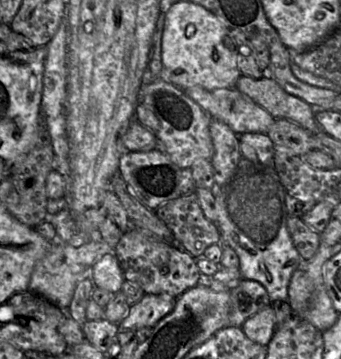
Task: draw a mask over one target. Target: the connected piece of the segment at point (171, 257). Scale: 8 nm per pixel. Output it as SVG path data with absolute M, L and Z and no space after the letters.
M139 229L128 230L114 249L126 281L138 284L146 294L168 294L173 297L179 297L199 285L201 273L195 257L178 245L145 234Z

